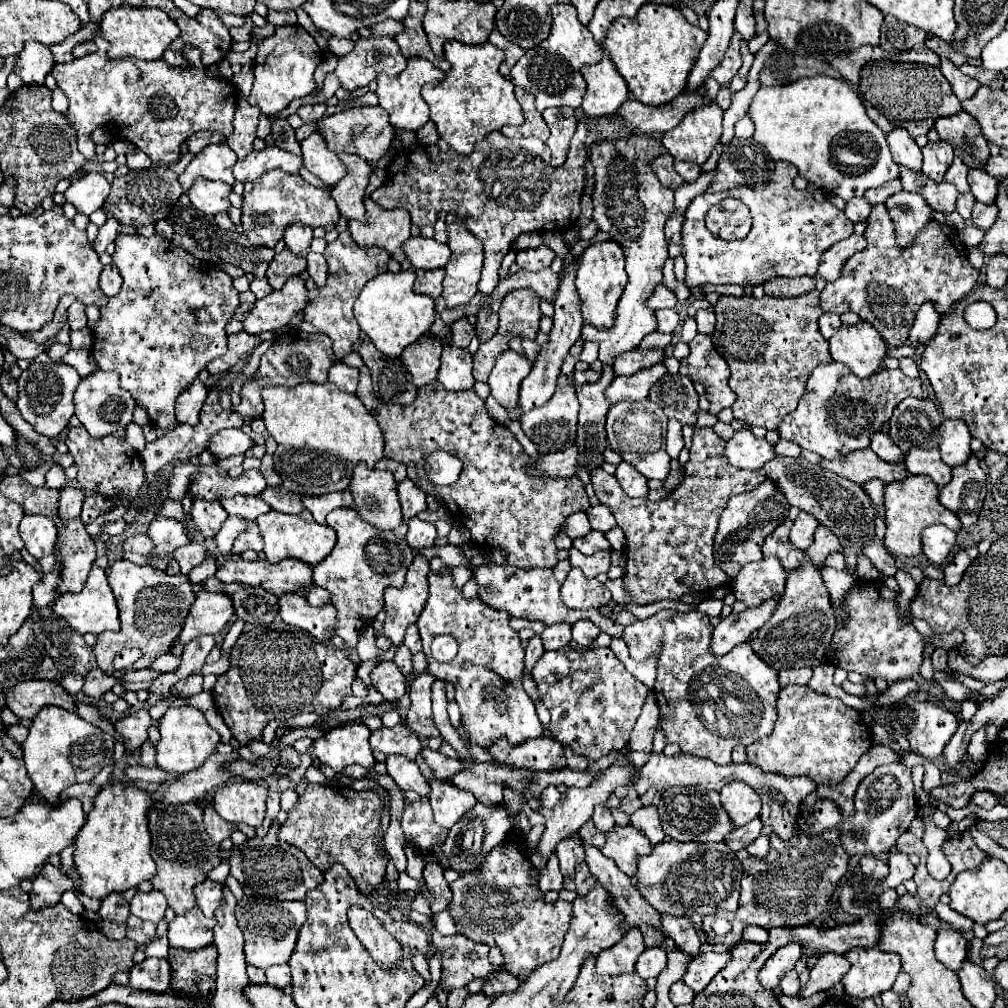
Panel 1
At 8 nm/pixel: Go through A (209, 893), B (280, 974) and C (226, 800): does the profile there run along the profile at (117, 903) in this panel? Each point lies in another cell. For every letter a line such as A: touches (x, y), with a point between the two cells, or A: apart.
A: apart
B: apart
C: apart

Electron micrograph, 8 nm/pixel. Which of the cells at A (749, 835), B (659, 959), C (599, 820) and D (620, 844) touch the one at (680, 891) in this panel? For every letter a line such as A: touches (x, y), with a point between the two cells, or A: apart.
A: touches (729, 847)
B: apart
C: apart
D: touches (639, 857)

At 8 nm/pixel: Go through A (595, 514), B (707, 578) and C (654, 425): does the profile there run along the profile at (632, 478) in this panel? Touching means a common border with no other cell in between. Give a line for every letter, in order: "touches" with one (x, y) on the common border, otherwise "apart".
A: apart
B: touches (623, 489)
C: touches (635, 469)

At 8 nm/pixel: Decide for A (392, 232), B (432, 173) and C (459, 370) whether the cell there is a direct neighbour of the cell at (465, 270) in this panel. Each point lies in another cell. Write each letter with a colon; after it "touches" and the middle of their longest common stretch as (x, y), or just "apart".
A: apart
B: touches (482, 256)
C: apart

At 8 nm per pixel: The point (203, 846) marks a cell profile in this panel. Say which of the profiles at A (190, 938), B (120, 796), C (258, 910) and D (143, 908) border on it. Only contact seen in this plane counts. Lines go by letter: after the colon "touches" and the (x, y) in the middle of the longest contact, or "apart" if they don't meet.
A: touches (186, 912)
B: touches (150, 844)
C: apart
D: touches (163, 895)

